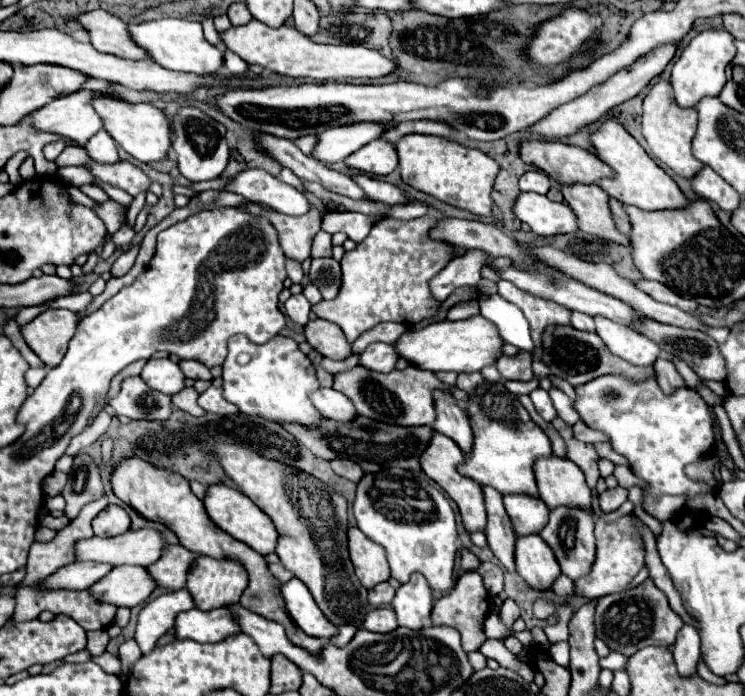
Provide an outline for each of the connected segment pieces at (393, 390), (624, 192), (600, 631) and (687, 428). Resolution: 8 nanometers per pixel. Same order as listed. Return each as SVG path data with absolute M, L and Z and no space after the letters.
M362 364L338 372L334 374L334 386L338 392L346 394L356 412L364 414L372 420L380 420L386 424L400 424L400 426L432 426L432 422L436 420L436 410L434 410L434 392L442 390L442 392L450 392L450 388L446 384L442 384L434 372L422 370L414 364L410 364L404 370L392 370L388 374L384 372L372 372L368 368L364 368Z
M606 120L594 134L592 144L598 152L598 158L608 162L614 168L614 178L604 178L598 184L608 192L608 196L618 198L622 204L634 204L642 210L670 210L670 208L684 208L690 200L682 194L678 184L646 154L646 150L638 144L638 140L624 130L624 126L616 120Z
M646 578L636 588L608 594L596 600L594 626L596 636L614 652L622 652L632 656L634 652L654 644L654 646L672 646L676 640L676 632L682 626L682 618L670 608L668 598L662 590L656 588L652 578Z
M598 376L582 386L574 388L576 398L572 402L574 410L580 414L580 418L594 430L604 432L610 438L610 446L614 452L618 452L620 456L624 456L630 464L630 470L646 480L646 488L644 488L644 496L654 496L660 498L664 494L668 496L684 496L686 502L694 500L700 494L714 494L716 488L706 484L706 482L698 482L686 476L684 468L688 464L698 462L702 456L708 456L714 448L714 432L712 432L712 416L708 412L708 404L702 400L702 396L692 390L692 388L676 388L672 394L664 394L656 382L656 378L648 376L644 380L632 380L626 376Z

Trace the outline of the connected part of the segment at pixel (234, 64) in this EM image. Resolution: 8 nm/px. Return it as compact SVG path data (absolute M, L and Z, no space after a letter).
M224 52L224 64L228 72L234 75L244 75L250 73L248 64L240 56L236 56L234 52Z

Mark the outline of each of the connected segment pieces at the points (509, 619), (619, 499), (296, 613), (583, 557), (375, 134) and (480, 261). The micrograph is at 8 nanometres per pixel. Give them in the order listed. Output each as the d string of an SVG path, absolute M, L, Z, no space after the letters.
M508 598L508 600L502 604L502 608L500 608L500 620L502 620L502 624L504 624L506 628L512 628L512 624L514 624L514 620L516 620L518 616L520 616L520 610L518 610L516 602Z
M614 488L614 490L606 490L600 494L600 508L604 512L612 512L616 508L620 508L628 498L628 490L626 488Z
M290 578L288 582L280 584L280 594L284 598L286 610L290 618L308 634L316 638L328 638L336 634L336 626L316 608L312 594L308 592L306 584L298 578Z
M556 508L556 512L550 512L550 522L540 532L542 540L554 552L562 568L562 574L568 576L572 582L576 582L578 578L586 578L596 560L596 546L594 546L594 534L592 534L594 522L596 522L594 514L580 512L578 508Z
M356 122L356 124L328 128L328 132L318 134L318 146L312 152L312 156L330 164L344 160L346 156L360 150L368 142L380 138L392 126L394 126L392 122L380 122L380 124Z
M466 250L464 256L456 256L454 260L448 262L448 266L430 282L430 290L432 294L444 302L454 288L460 286L478 286L478 282L482 280L480 270L484 266L484 262L490 256L486 252L480 250Z

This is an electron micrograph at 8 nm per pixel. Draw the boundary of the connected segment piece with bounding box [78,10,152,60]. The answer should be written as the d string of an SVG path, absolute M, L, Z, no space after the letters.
M92 10L78 16L78 20L90 32L90 42L96 50L128 60L152 60L148 50L132 40L128 26L120 18L104 10Z

